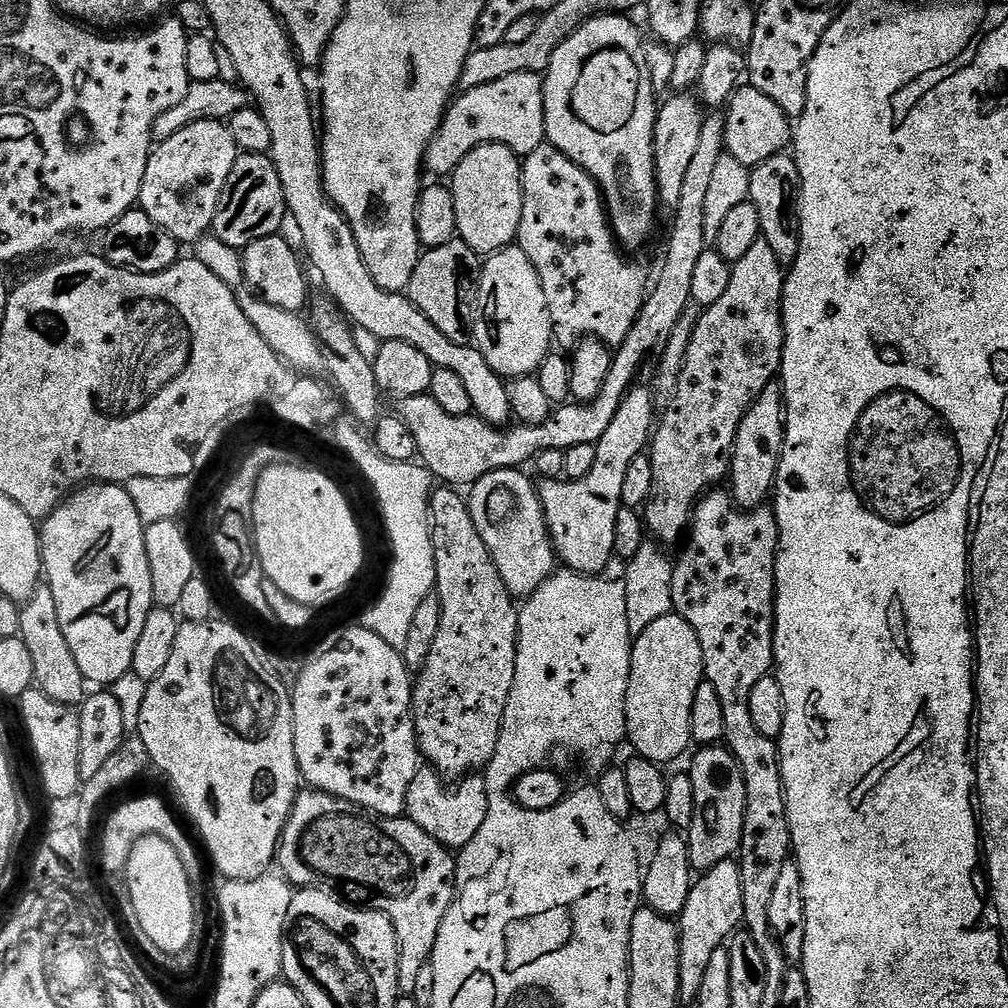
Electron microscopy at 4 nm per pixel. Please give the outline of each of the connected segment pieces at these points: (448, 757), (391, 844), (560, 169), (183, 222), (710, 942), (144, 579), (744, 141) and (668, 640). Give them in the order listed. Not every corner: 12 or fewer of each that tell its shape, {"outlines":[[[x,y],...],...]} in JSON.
{"outlines":[[[428,501],[442,622],[412,686],[444,778],[492,761],[517,601],[469,501]],[[296,797],[277,849],[400,900],[411,994],[456,896],[457,857],[406,816]],[[553,144],[523,157],[518,246],[555,343],[618,346],[650,276],[599,186]],[[195,120],[148,153],[139,207],[177,242],[209,235],[238,149]],[[723,860],[678,915],[681,1005],[743,918],[742,874]],[[127,487],[43,521],[40,559],[78,670],[113,686],[154,607]],[[741,86],[724,116],[727,155],[751,170],[789,147],[790,117]],[[681,616],[635,637],[627,743],[668,766],[693,743],[705,679]]]}

